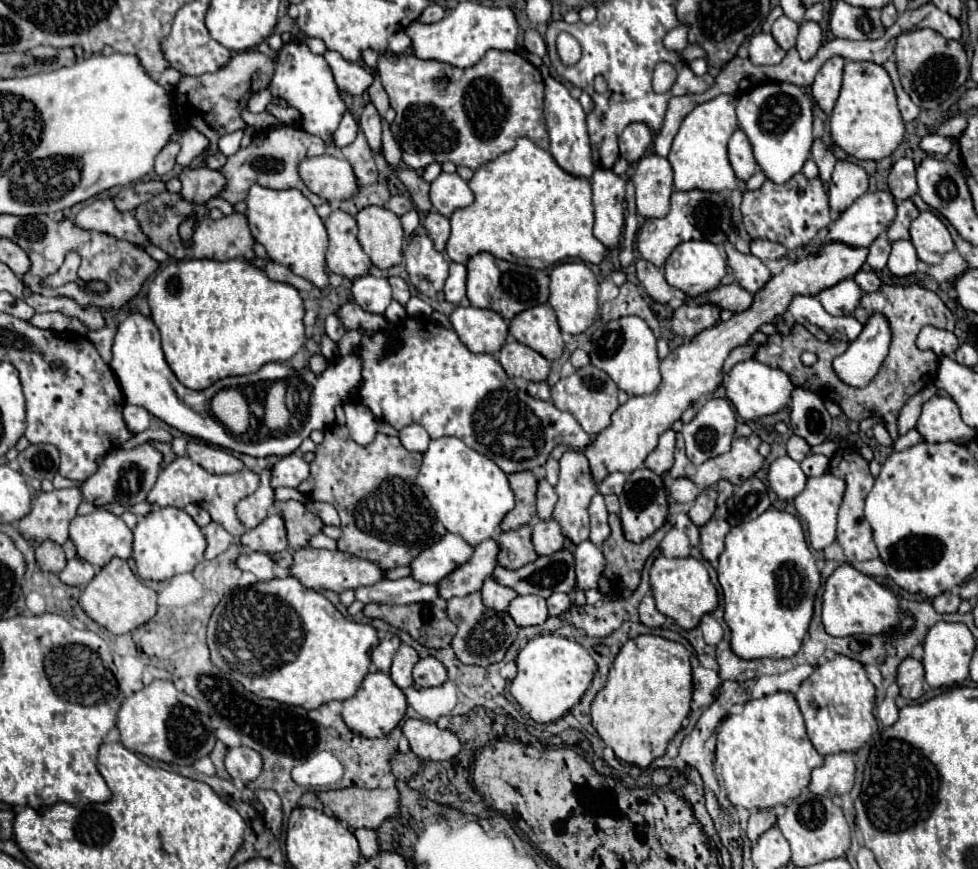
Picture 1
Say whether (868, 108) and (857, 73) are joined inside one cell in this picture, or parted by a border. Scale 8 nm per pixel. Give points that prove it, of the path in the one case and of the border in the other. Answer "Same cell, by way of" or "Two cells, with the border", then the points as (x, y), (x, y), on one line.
Same cell, by way of (862, 91)

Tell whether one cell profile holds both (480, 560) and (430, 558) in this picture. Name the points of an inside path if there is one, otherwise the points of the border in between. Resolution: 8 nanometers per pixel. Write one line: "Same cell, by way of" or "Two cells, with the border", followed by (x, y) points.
Two cells, with the border (436, 585), (449, 573), (452, 573), (457, 567), (460, 567), (471, 558), (474, 551), (473, 546)

